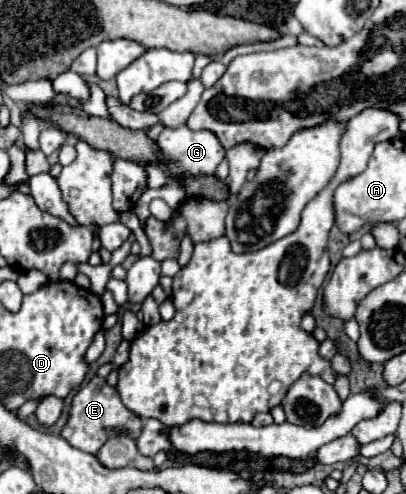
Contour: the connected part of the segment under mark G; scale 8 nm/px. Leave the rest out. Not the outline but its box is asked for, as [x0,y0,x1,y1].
[157,125,225,185]

